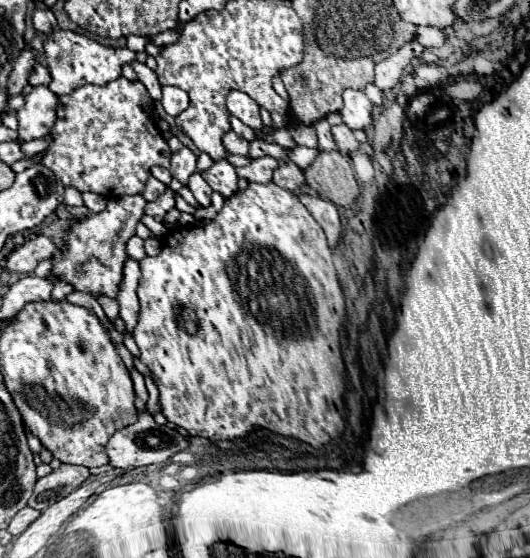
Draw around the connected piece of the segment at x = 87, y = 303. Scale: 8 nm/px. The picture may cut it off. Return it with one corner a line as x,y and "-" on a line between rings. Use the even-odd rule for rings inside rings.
73,291
73,293
69,293
69,295
67,295
67,301
69,301
69,303
75,303
75,305
81,305
81,307
87,307
89,311
93,311
93,313
103,321
103,325
105,325
107,329
113,329
113,323
109,323
109,321
107,321
107,317
105,317
103,309
99,307
99,303
97,303
91,295
81,293
81,291

